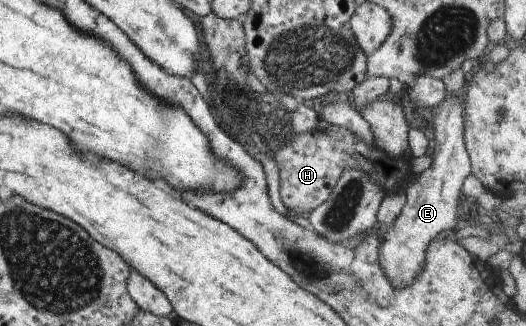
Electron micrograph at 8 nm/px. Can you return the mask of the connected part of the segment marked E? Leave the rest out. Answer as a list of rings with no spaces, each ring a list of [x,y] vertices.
[[[461,93],[460,98],[450,97],[448,94],[444,99],[431,107],[432,119],[430,119],[431,130],[433,131],[432,139],[434,147],[432,147],[432,161],[427,169],[424,169],[414,179],[406,185],[403,193],[405,194],[405,202],[402,211],[392,223],[392,228],[388,229],[383,235],[383,239],[378,247],[378,265],[382,269],[382,273],[386,275],[386,279],[390,281],[390,285],[394,289],[400,287],[408,287],[412,285],[414,277],[420,273],[420,269],[424,267],[424,253],[430,245],[430,241],[438,235],[442,229],[454,228],[457,221],[457,203],[458,198],[462,194],[460,187],[464,179],[471,174],[471,165],[468,153],[464,147],[463,141],[463,100]]]

